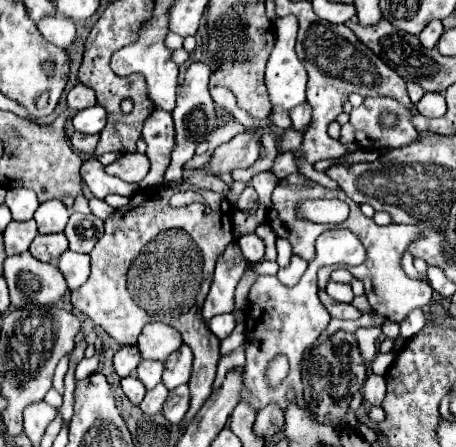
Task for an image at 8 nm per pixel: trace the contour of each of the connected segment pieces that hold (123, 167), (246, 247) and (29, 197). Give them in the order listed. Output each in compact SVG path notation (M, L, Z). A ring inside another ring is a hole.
M124 154L118 162L110 164L110 174L118 176L125 182L138 184L150 170L150 160L146 154Z
M244 234L238 240L238 246L250 264L256 264L264 258L264 242L256 234Z
M14 188L14 190L8 190L8 194L6 194L6 206L12 212L12 220L24 222L24 220L32 220L40 202L32 190Z

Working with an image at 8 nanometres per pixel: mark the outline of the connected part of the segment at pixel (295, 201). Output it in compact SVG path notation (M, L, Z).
M292 174L286 178L286 184L278 184L274 194L272 194L272 208L268 212L268 224L274 228L274 232L280 236L280 238L286 238L290 244L292 244L292 250L296 256L304 258L306 262L312 260L314 256L314 240L324 232L328 230L330 226L328 224L314 224L310 220L302 220L296 216L296 206L302 202L302 200L312 200L312 198L340 198L346 202L346 196L342 190L328 190L320 184L314 184L314 186L306 186L306 178L302 174Z

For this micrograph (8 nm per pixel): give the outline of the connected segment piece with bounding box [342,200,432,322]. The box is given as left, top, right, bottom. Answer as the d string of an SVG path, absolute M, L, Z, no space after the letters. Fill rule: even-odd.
M348 200L350 206L350 216L348 220L342 222L342 228L352 230L364 244L366 248L366 260L364 264L354 268L354 276L364 282L366 286L366 296L370 298L372 310L392 322L402 322L414 308L422 308L430 304L432 298L432 288L430 284L424 284L420 280L412 280L404 274L400 268L400 256L408 248L408 244L416 238L416 228L412 226L398 226L398 224L388 224L388 226L378 226L372 218L366 218L360 212L360 206L356 206L352 200Z

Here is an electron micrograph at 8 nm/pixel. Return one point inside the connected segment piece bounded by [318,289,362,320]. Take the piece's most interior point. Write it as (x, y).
(337, 310)

